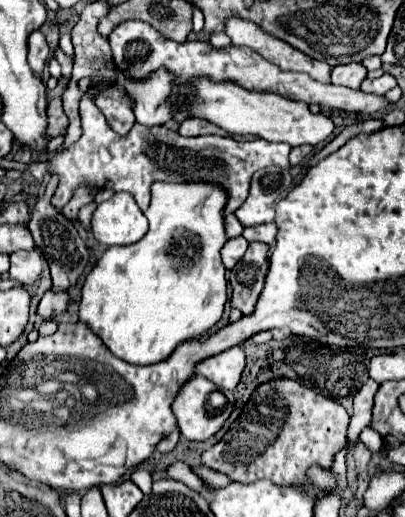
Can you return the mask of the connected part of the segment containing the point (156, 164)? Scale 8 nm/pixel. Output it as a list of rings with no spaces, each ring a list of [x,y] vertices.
[[[84,94],[80,100],[80,116],[82,116],[82,136],[70,148],[56,152],[46,162],[30,162],[22,164],[18,170],[30,172],[38,182],[44,180],[46,174],[58,176],[58,188],[52,196],[52,206],[62,208],[76,186],[94,184],[98,188],[112,188],[116,192],[134,194],[140,210],[146,210],[150,204],[150,186],[154,182],[206,182],[216,184],[228,194],[228,202],[224,206],[224,214],[232,214],[238,206],[248,198],[250,178],[256,170],[266,166],[290,168],[288,154],[292,150],[290,144],[274,144],[262,138],[250,142],[236,142],[230,136],[226,138],[226,150],[210,146],[206,136],[184,138],[176,130],[166,126],[142,126],[134,124],[128,136],[118,136],[110,130],[106,116],[94,104],[90,94]]]

